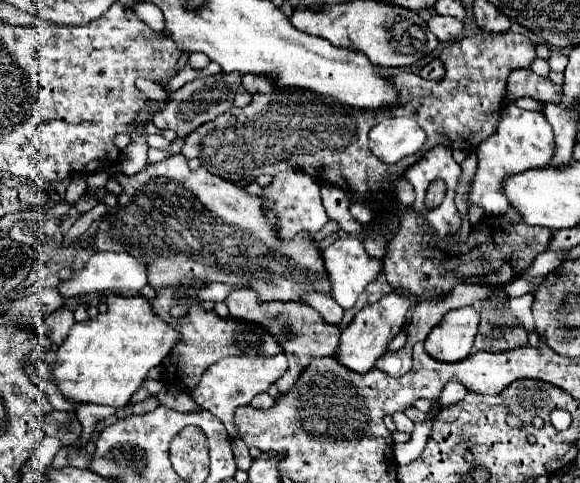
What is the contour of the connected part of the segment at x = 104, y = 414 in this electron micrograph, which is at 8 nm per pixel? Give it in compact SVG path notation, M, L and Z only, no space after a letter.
M91 403L91 405L79 405L75 413L77 413L77 419L79 419L81 425L83 425L83 439L81 439L81 443L77 443L77 445L85 445L85 443L91 439L91 435L93 435L93 431L95 431L97 423L99 423L101 419L107 419L107 417L115 415L115 407L99 407L99 405Z

